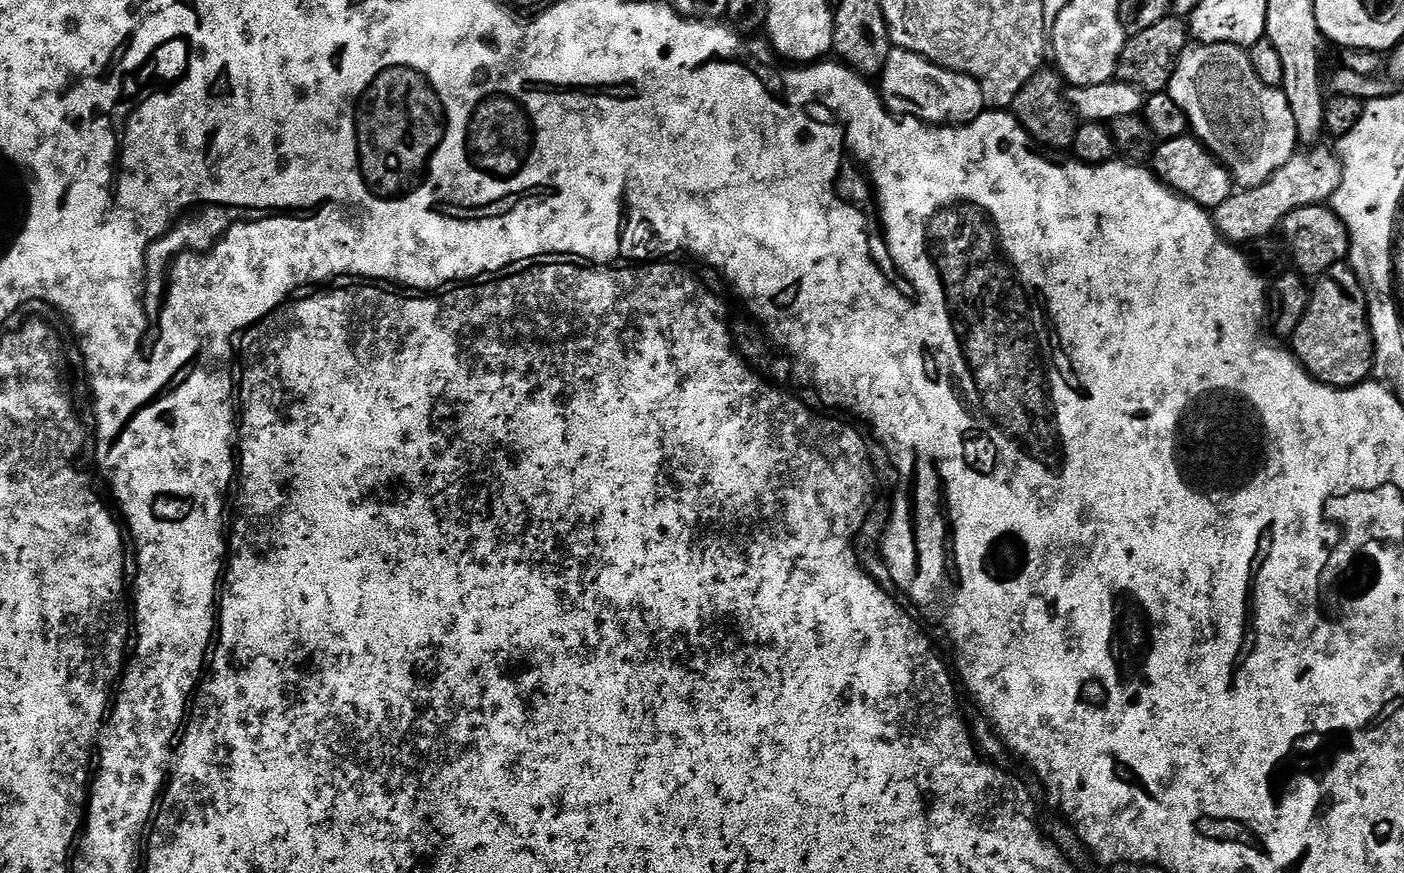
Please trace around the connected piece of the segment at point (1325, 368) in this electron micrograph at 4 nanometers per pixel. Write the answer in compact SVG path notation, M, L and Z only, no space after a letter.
M1351 263L1330 266L1315 281L1302 322L1292 331L1290 348L1300 365L1332 388L1357 388L1373 375L1376 343L1368 321L1368 299Z

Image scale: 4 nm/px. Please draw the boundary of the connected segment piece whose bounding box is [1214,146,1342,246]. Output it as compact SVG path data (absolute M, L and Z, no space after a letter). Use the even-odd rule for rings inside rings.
M1325 146L1308 150L1303 154L1293 156L1282 170L1274 173L1269 180L1257 188L1245 188L1233 191L1222 206L1214 210L1216 228L1226 240L1237 246L1245 246L1251 240L1263 241L1271 237L1271 232L1281 227L1287 216L1302 206L1323 204L1331 201L1333 194L1338 190L1342 178L1340 158L1335 151ZM1317 151L1317 152L1316 152Z

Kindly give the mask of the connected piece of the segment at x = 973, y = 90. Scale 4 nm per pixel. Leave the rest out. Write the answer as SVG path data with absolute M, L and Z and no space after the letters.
M893 47L878 80L878 91L889 112L897 117L912 116L929 126L969 124L986 111L980 83L964 72L951 72L913 52Z

